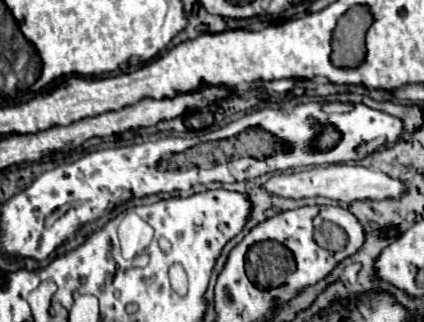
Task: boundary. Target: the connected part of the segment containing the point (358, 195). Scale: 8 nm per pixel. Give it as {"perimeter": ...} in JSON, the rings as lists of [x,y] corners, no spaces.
{"perimeter":[[[336,163],[326,167],[308,167],[294,173],[280,173],[274,175],[266,185],[268,193],[274,193],[278,197],[292,197],[292,199],[304,199],[304,197],[328,197],[336,201],[382,201],[382,199],[400,199],[406,195],[406,183],[400,179],[394,179],[382,171],[374,171],[362,165],[348,165],[348,163]]]}

